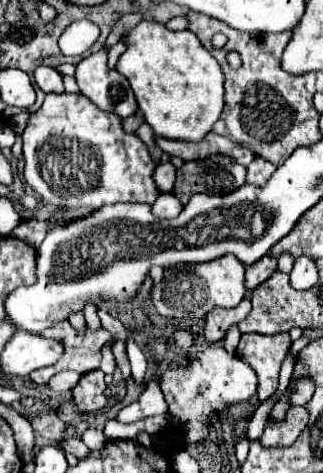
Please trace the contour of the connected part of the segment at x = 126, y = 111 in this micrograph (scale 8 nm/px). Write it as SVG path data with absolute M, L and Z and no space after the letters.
M100 49L84 57L76 65L74 77L80 93L92 99L96 107L126 119L138 111L138 103L134 99L132 87L128 85L128 79L124 79L116 69L108 69L106 53L106 49Z

